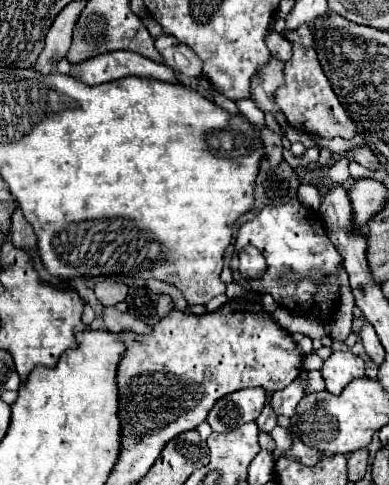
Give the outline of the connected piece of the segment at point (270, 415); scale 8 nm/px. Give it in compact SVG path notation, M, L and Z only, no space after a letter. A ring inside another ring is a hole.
M266 393L266 405L264 405L260 417L256 419L258 429L264 431L264 433L270 433L270 431L276 427L276 423L278 423L278 413L272 409L270 399L272 399L272 393Z

